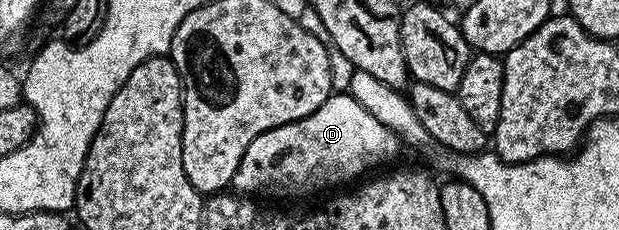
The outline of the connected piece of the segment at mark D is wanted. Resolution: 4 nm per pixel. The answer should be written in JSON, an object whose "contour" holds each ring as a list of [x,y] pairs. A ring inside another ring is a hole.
{"contour":[[[333,93],[316,111],[309,113],[309,117],[298,119],[296,123],[274,127],[258,135],[249,149],[245,149],[230,186],[244,197],[259,197],[262,191],[267,195],[307,195],[322,187],[335,187],[338,183],[347,182],[350,184],[366,176],[370,167],[379,167],[382,163],[389,162],[398,153],[399,147],[401,148],[399,136],[377,121],[350,93]]]}

